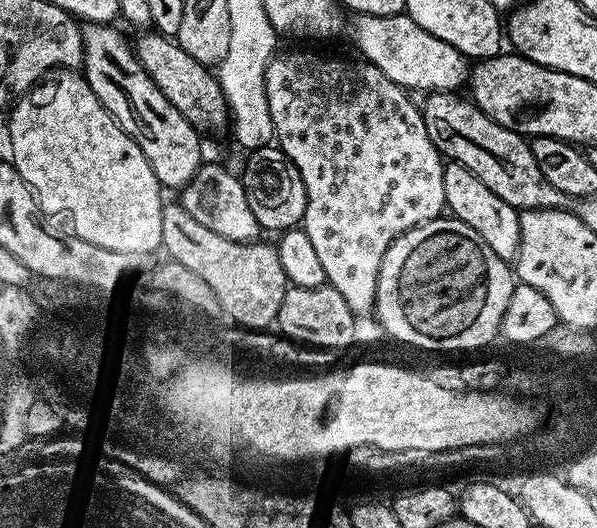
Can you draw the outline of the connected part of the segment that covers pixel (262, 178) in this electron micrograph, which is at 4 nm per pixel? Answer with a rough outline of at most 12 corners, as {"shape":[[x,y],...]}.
{"shape":[[253,148],[239,178],[261,229],[281,234],[306,210],[298,166]]}

